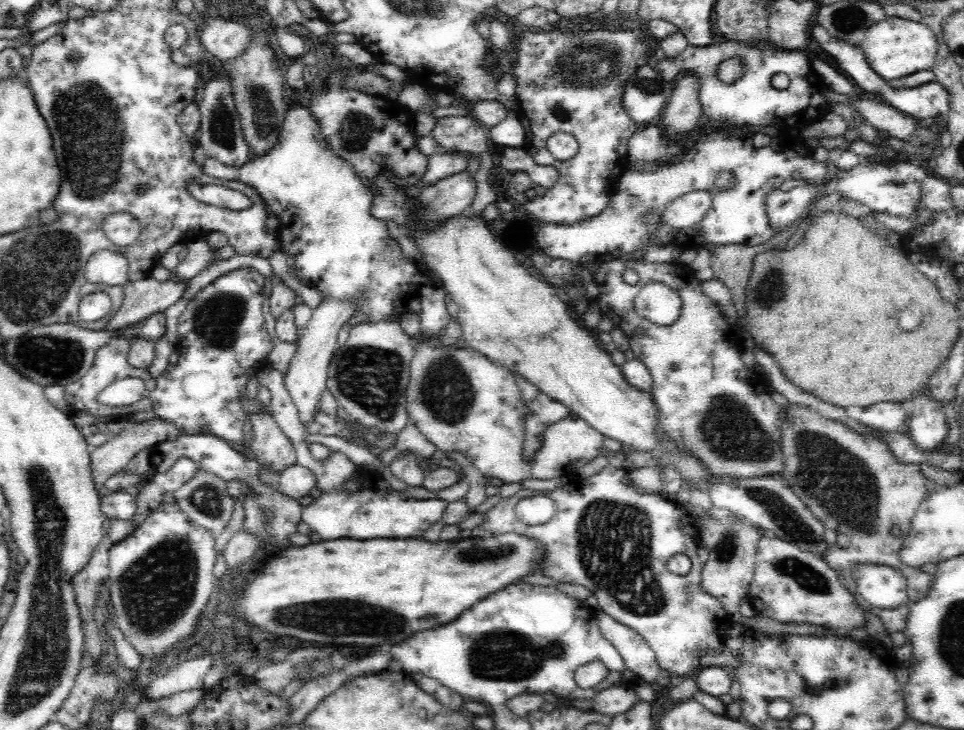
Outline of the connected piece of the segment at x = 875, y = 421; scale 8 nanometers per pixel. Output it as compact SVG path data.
M880 402L870 408L865 408L860 416L860 422L882 432L904 432L904 422L909 418L908 411L902 403Z

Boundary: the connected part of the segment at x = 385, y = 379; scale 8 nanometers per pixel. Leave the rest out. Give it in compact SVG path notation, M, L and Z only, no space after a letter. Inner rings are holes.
M382 320L382 322L376 322L376 324L354 325L349 330L349 337L344 346L335 351L335 355L330 361L325 388L333 394L344 414L351 420L356 420L363 426L373 429L373 431L388 432L387 437L383 439L375 438L372 441L375 452L379 452L381 448L385 450L392 446L395 442L394 439L390 439L392 435L389 432L393 430L401 431L409 421L404 392L408 390L414 343L415 339L406 335L398 327L398 320L393 322Z

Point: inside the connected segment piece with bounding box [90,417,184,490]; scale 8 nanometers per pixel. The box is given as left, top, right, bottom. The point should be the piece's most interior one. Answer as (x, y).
(106, 460)

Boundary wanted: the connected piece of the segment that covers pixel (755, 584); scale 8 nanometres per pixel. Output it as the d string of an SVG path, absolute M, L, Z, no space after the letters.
M764 537L758 542L753 579L747 590L755 612L781 623L808 623L830 627L842 632L865 629L865 610L857 604L839 575L812 552L803 552L778 537Z

